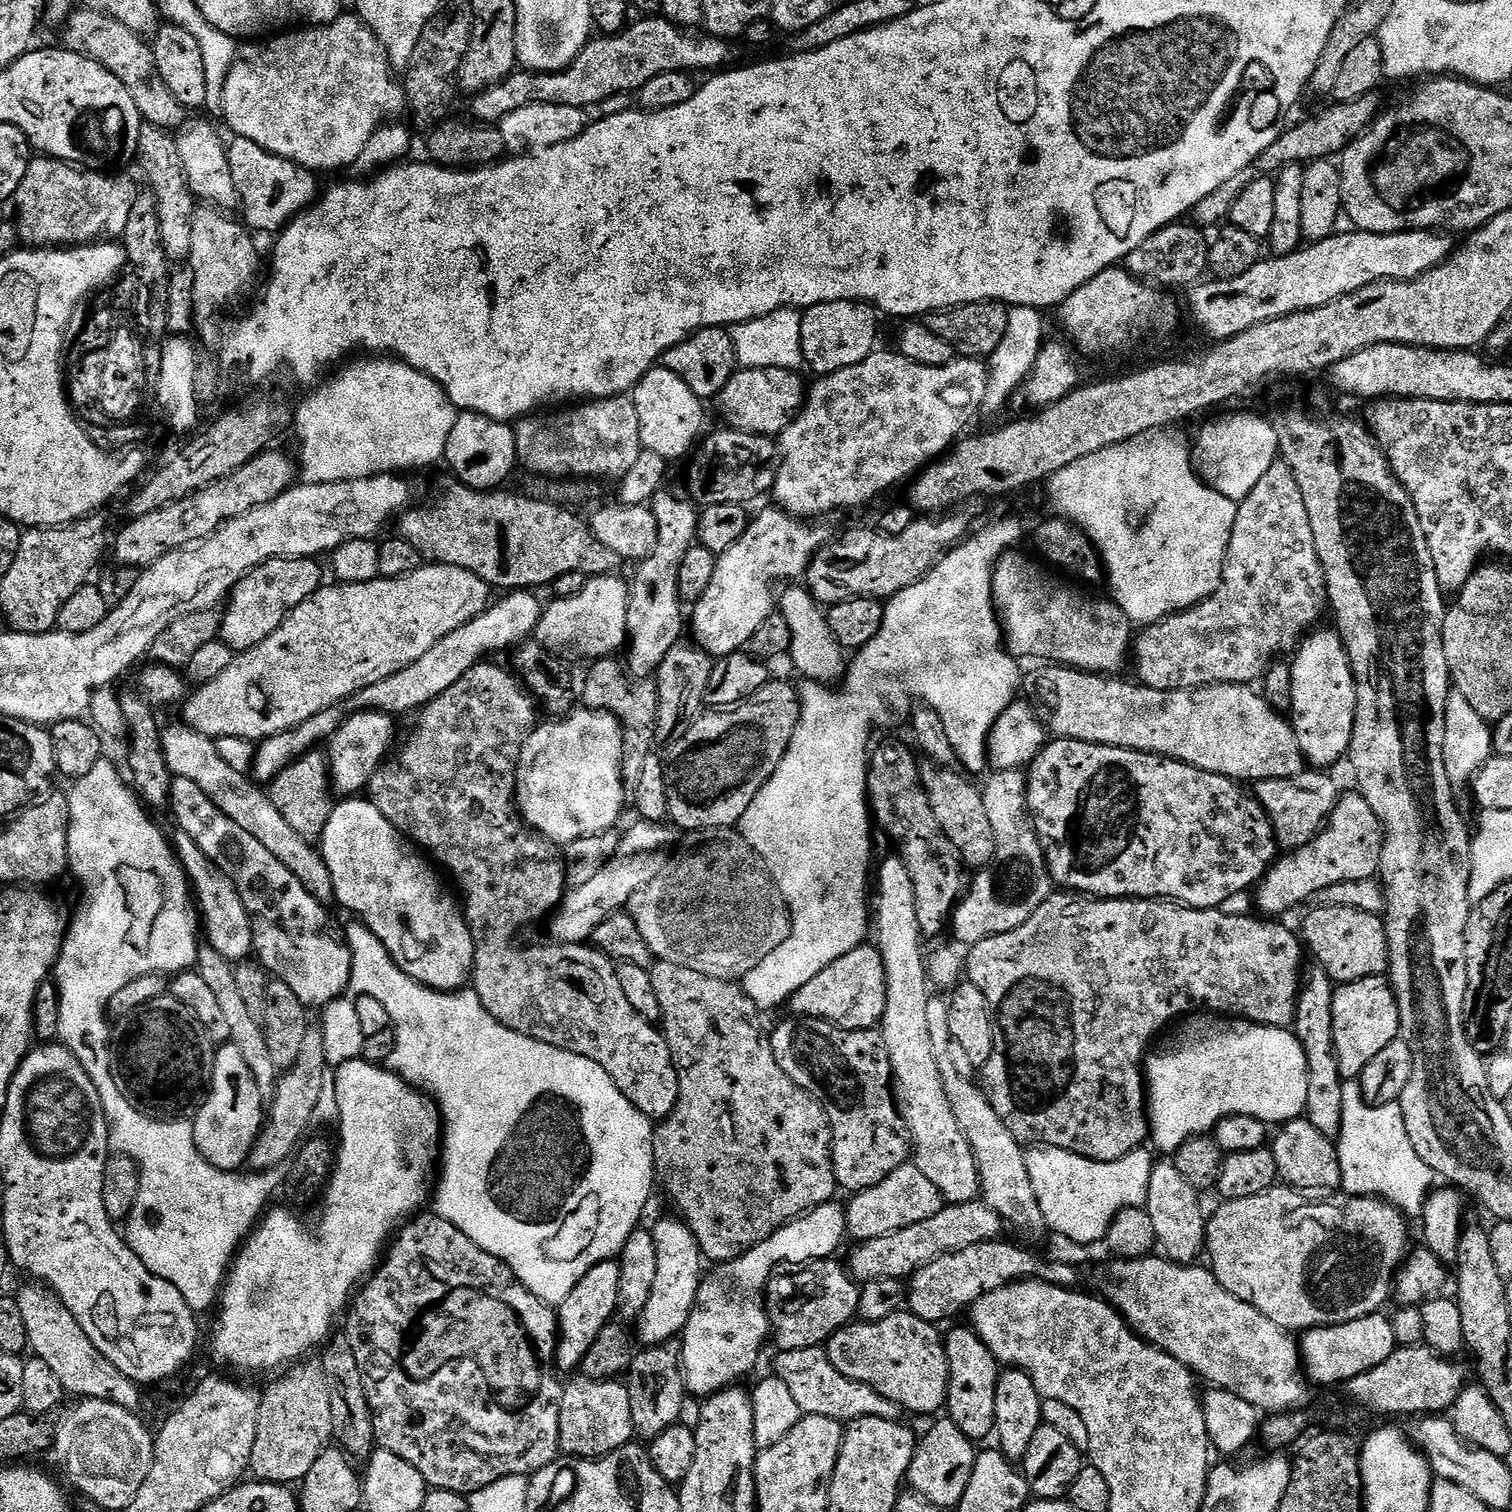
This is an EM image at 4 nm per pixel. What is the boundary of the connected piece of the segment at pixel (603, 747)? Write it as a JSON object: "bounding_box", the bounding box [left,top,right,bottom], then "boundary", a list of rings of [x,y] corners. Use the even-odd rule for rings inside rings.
{"bounding_box":[516,706,626,846],"boundary":[[[580,706],[563,718],[549,721],[549,724],[541,723],[528,735],[516,762],[516,807],[520,809],[524,823],[557,846],[567,846],[578,838],[615,829],[626,795],[620,769],[624,739],[616,717],[611,712],[594,712]]]}

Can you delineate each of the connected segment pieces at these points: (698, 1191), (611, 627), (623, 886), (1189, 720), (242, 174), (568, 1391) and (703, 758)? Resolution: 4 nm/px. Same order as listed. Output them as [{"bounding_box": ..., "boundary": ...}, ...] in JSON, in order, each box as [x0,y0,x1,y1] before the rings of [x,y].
[{"bounding_box":[651,960,838,1262],"boundary":[[[656,960],[651,969],[654,982],[654,994],[658,994],[658,1006],[662,1017],[662,1031],[670,1046],[670,1054],[674,1058],[674,1066],[678,1070],[678,1102],[676,1108],[664,1120],[655,1125],[652,1134],[652,1149],[654,1150],[654,1166],[659,1183],[664,1183],[666,1191],[672,1195],[674,1203],[680,1207],[682,1217],[700,1247],[701,1257],[705,1261],[723,1262],[733,1260],[749,1252],[754,1246],[766,1242],[770,1234],[777,1232],[792,1220],[813,1212],[818,1206],[829,1203],[832,1196],[838,1192],[834,1166],[832,1165],[832,1127],[828,1115],[819,1102],[802,1086],[798,1086],[788,1077],[786,1070],[778,1066],[774,1058],[772,1041],[769,1033],[764,1032],[760,1025],[761,1009],[749,998],[739,983],[730,980],[715,980],[706,974],[698,974],[698,970],[686,970],[686,966],[678,966],[674,962]]]},{"bounding_box":[534,574,629,660],"boundary":[[[609,574],[606,576],[593,576],[585,579],[582,590],[573,596],[553,599],[553,604],[543,609],[540,621],[534,633],[535,643],[541,644],[553,654],[569,658],[573,656],[576,660],[602,660],[617,655],[616,651],[625,647],[628,639],[628,627],[626,626],[626,610],[628,609],[628,585],[629,581],[620,577],[620,574]]]},{"bounding_box":[551,820,673,944],"boundary":[[[640,820],[628,833],[625,831],[621,835],[616,852],[606,862],[606,866],[602,866],[602,870],[598,870],[598,874],[594,874],[590,882],[565,891],[564,899],[551,917],[551,939],[562,944],[591,941],[594,930],[598,930],[602,922],[606,922],[615,912],[627,909],[634,894],[654,882],[654,878],[658,878],[658,874],[664,871],[669,863],[670,853],[673,851],[671,831],[673,832],[671,827],[651,824],[649,820]]]},{"bounding_box":[1023,666,1306,782],"boundary":[[[1040,666],[1037,672],[1032,672],[1023,677],[1023,691],[1030,697],[1039,717],[1044,721],[1047,731],[1053,737],[1066,740],[1077,740],[1078,742],[1090,742],[1091,744],[1105,744],[1115,748],[1129,748],[1135,752],[1153,752],[1156,756],[1168,756],[1172,760],[1181,760],[1183,764],[1194,766],[1198,770],[1206,770],[1210,774],[1225,776],[1237,782],[1255,782],[1257,780],[1269,780],[1270,778],[1290,778],[1299,776],[1305,771],[1306,761],[1300,752],[1298,738],[1292,729],[1292,721],[1287,715],[1275,712],[1270,706],[1270,702],[1255,687],[1246,684],[1211,684],[1205,688],[1183,688],[1167,692],[1166,690],[1154,690],[1146,688],[1139,683],[1131,684],[1128,680],[1116,680],[1115,675],[1101,674],[1098,672],[1079,672],[1077,668],[1067,666]]]},{"bounding_box":[227,137,317,233],"boundary":[[[235,137],[227,145],[227,150],[230,174],[234,174],[236,195],[242,208],[244,204],[242,220],[253,233],[283,232],[293,216],[303,212],[317,199],[317,173],[301,168],[278,154],[262,150],[262,146],[258,146],[258,142],[250,142],[250,138]]]},{"bounding_box":[558,1374,634,1460],"boundary":[[[576,1374],[564,1384],[560,1403],[558,1434],[560,1451],[565,1457],[599,1460],[614,1450],[633,1443],[634,1429],[630,1414],[630,1394],[627,1383],[619,1379],[595,1380]]]},{"bounding_box":[666,678,800,834],"boundary":[[[776,678],[769,679],[758,694],[734,708],[701,711],[690,730],[686,730],[678,743],[671,745],[669,752],[672,753],[666,756],[668,820],[677,829],[685,828],[683,831],[688,834],[715,828],[736,828],[750,802],[754,802],[758,790],[762,790],[774,770],[778,770],[778,762],[782,762],[799,721],[800,694],[797,685]]]}]

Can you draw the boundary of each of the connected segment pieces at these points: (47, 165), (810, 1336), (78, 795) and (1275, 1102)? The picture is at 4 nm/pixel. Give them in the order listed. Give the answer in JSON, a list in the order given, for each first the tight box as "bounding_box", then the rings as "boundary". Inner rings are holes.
[{"bounding_box":[14,154,138,246],"boundary":[[[47,154],[37,155],[30,162],[30,170],[26,170],[22,186],[18,186],[18,194],[14,198],[16,204],[16,229],[23,234],[25,245],[37,243],[32,232],[80,232],[79,243],[87,246],[93,242],[116,242],[123,237],[126,222],[130,218],[130,210],[134,207],[134,198],[138,191],[124,176],[111,176],[108,172],[83,172],[83,167],[70,164],[66,160],[56,160]]]},{"bounding_box":[766,1259,861,1351],"boundary":[[[839,1259],[814,1260],[793,1276],[773,1275],[768,1282],[766,1307],[770,1336],[779,1351],[806,1350],[827,1345],[828,1339],[858,1316],[861,1285]]]},{"bounding_box":[54,758,292,1314],"boundary":[[[102,758],[98,762],[98,766],[94,766],[94,770],[90,770],[90,774],[86,774],[86,778],[75,781],[75,783],[71,785],[72,792],[69,791],[67,793],[68,809],[70,810],[70,822],[68,823],[68,867],[71,875],[76,875],[76,880],[80,883],[81,890],[84,891],[84,897],[81,898],[80,905],[77,906],[76,913],[73,914],[72,920],[70,916],[70,923],[67,925],[64,934],[64,944],[60,948],[60,957],[56,959],[54,969],[54,983],[56,987],[60,989],[60,1018],[58,1020],[60,1035],[58,1040],[59,1043],[63,1044],[64,1047],[68,1048],[76,1055],[78,1062],[82,1062],[86,1074],[90,1074],[90,1078],[98,1090],[100,1101],[104,1107],[104,1117],[108,1120],[109,1149],[111,1149],[115,1155],[129,1156],[140,1168],[140,1193],[138,1194],[138,1202],[134,1206],[132,1213],[128,1215],[126,1221],[126,1227],[128,1227],[126,1239],[128,1244],[134,1250],[134,1254],[138,1254],[138,1258],[146,1266],[146,1270],[150,1270],[150,1274],[154,1274],[158,1278],[170,1282],[170,1286],[174,1286],[174,1290],[178,1290],[182,1294],[182,1298],[186,1298],[186,1302],[192,1307],[193,1312],[203,1314],[211,1304],[213,1307],[213,1305],[217,1303],[218,1293],[225,1283],[226,1277],[230,1271],[230,1265],[238,1249],[243,1245],[244,1241],[248,1239],[261,1217],[265,1215],[266,1209],[269,1207],[268,1199],[270,1199],[280,1187],[285,1187],[285,1185],[288,1184],[288,1175],[292,1169],[292,1160],[283,1160],[277,1168],[268,1168],[265,1172],[253,1172],[248,1170],[241,1174],[240,1172],[223,1172],[222,1170],[218,1170],[214,1166],[210,1166],[210,1162],[206,1162],[206,1158],[202,1158],[202,1154],[194,1142],[194,1130],[192,1129],[191,1119],[153,1120],[151,1116],[145,1116],[144,1113],[139,1112],[122,1094],[122,1090],[118,1090],[118,1082],[114,1082],[114,1078],[112,1077],[110,1027],[108,1028],[110,1020],[106,1015],[110,998],[114,998],[114,994],[118,994],[118,990],[122,990],[122,986],[126,986],[126,982],[134,982],[134,978],[142,978],[142,974],[150,974],[151,972],[179,974],[185,970],[195,969],[196,959],[202,947],[202,940],[198,935],[202,928],[201,921],[198,919],[198,908],[194,903],[194,896],[190,891],[188,878],[184,875],[183,868],[180,867],[180,862],[173,845],[170,843],[170,840],[167,840],[167,838],[160,833],[159,826],[147,816],[149,813],[146,811],[145,805],[141,803],[135,791],[126,783],[122,772],[121,776],[122,777],[120,777],[119,770],[108,761],[108,758]]]},{"bounding_box":[1146,1014,1307,1154],"boundary":[[[1192,1014],[1180,1026],[1173,1034],[1172,1041],[1165,1048],[1157,1047],[1146,1060],[1150,1140],[1162,1151],[1174,1154],[1192,1137],[1211,1133],[1216,1124],[1227,1116],[1246,1114],[1250,1118],[1264,1121],[1269,1126],[1283,1126],[1289,1120],[1299,1120],[1305,1115],[1307,1056],[1295,1031],[1254,1024],[1251,1020],[1229,1018],[1223,1014]]]}]

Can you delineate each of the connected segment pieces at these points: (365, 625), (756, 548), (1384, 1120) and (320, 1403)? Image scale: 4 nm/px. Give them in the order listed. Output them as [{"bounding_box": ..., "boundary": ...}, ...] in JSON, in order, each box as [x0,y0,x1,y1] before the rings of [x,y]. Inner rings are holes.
[{"bounding_box":[182,562,490,742],"boundary":[[[431,562],[425,563],[418,570],[398,578],[390,578],[389,580],[381,578],[370,582],[362,582],[361,584],[336,582],[333,585],[333,588],[328,588],[329,586],[320,587],[309,600],[297,606],[284,619],[282,626],[278,626],[278,630],[274,630],[274,634],[270,634],[270,638],[266,638],[266,642],[233,655],[230,666],[226,666],[226,670],[222,670],[222,674],[218,674],[218,678],[214,682],[199,685],[182,705],[182,711],[184,711],[183,723],[198,731],[198,733],[209,736],[214,741],[222,738],[242,738],[243,740],[259,742],[269,740],[271,736],[277,736],[283,732],[292,732],[298,726],[302,726],[302,722],[314,718],[314,714],[322,714],[322,710],[330,710],[343,705],[343,700],[344,703],[351,701],[355,692],[366,690],[366,686],[374,686],[374,682],[382,682],[386,678],[390,678],[390,674],[398,674],[398,670],[406,670],[406,666],[418,662],[418,658],[422,658],[422,654],[426,654],[426,650],[430,650],[430,646],[434,646],[434,642],[446,638],[446,634],[458,630],[458,626],[464,626],[466,622],[478,618],[478,614],[486,611],[490,603],[490,597],[488,597],[490,585],[482,578],[478,578],[478,574],[470,574],[470,570],[462,570],[458,566],[446,566],[445,564],[433,564]]]},{"bounding_box":[690,506,834,658],"boundary":[[[779,506],[771,507],[762,509],[757,516],[755,513],[746,534],[730,550],[717,555],[710,590],[695,601],[696,609],[690,612],[691,639],[713,658],[747,649],[758,626],[777,611],[778,596],[772,593],[776,580],[803,577],[816,551],[833,539],[834,532],[823,528],[823,523],[800,520]]]},{"bounding_box":[1339,1080,1434,1217],"boundary":[[[1345,1080],[1342,1084],[1342,1122],[1339,1134],[1341,1141],[1348,1144],[1356,1144],[1356,1188],[1357,1196],[1375,1196],[1378,1200],[1385,1200],[1393,1204],[1404,1213],[1405,1217],[1423,1217],[1424,1204],[1428,1201],[1433,1191],[1434,1174],[1422,1158],[1418,1158],[1418,1150],[1410,1143],[1410,1134],[1406,1134],[1406,1122],[1402,1118],[1402,1110],[1399,1103],[1386,1106],[1374,1106],[1364,1101],[1364,1095],[1360,1089],[1359,1080]]]},{"bounding_box":[248,1362,333,1485],"boundary":[[[300,1362],[289,1367],[268,1389],[263,1389],[258,1410],[258,1434],[248,1463],[251,1475],[266,1484],[299,1485],[310,1474],[318,1454],[333,1443],[330,1380],[321,1365]]]}]

